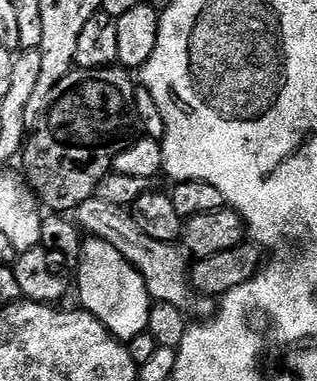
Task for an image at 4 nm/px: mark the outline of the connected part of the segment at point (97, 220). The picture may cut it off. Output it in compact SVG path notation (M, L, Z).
M93 197L87 199L78 208L79 215L78 226L81 232L87 233L93 239L104 239L110 245L114 245L114 249L118 249L118 253L122 253L122 257L126 257L126 261L130 261L130 265L138 269L138 273L146 281L149 295L155 302L180 307L185 313L191 312L193 307L200 317L213 314L213 300L201 297L193 288L189 256L176 243L158 241L147 236L137 225L133 212L129 208L110 205L110 201Z

